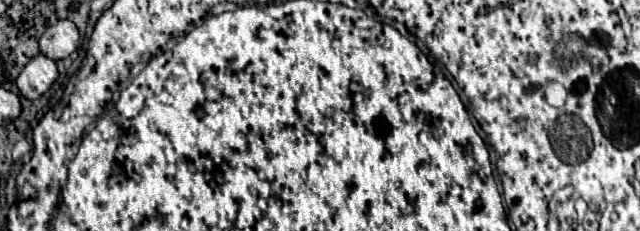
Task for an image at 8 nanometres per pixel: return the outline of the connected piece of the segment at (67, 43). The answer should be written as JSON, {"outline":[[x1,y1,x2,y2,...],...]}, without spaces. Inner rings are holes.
{"outline":[[57,21,55,25,51,25,41,41,39,41,39,47,41,47,41,53,47,55,49,59,53,61,59,61,59,59,67,59,75,49,77,49,77,43,79,43,79,29,73,21]]}

